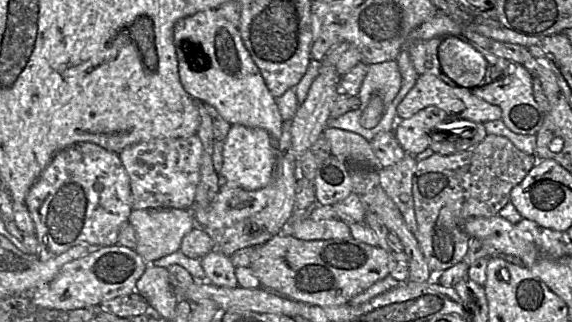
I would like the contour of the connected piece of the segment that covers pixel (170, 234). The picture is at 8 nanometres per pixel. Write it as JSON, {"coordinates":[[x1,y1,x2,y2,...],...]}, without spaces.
{"coordinates":[[175,208,133,209,128,221,136,233,135,251,147,264,178,251,183,237,196,226,190,210]]}

